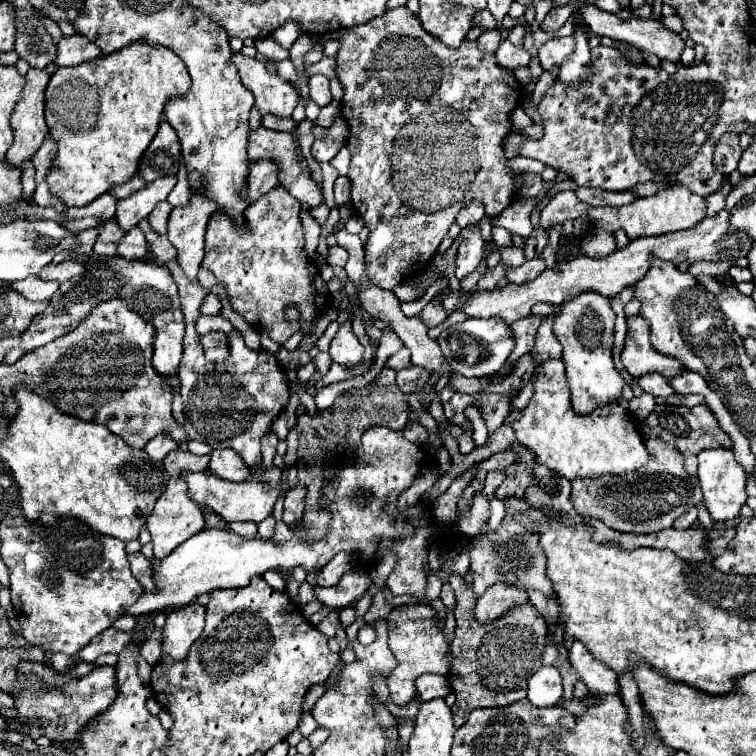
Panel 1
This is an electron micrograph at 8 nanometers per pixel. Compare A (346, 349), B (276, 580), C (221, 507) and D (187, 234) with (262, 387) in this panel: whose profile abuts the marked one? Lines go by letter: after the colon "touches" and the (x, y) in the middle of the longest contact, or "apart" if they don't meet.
A: apart
B: apart
C: touches (265, 482)
D: touches (183, 271)

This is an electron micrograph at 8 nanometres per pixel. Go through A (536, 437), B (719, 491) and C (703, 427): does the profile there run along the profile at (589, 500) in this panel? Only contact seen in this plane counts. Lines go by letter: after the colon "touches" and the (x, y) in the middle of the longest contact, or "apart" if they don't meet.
A: touches (615, 474)
B: touches (700, 487)
C: touches (683, 459)

